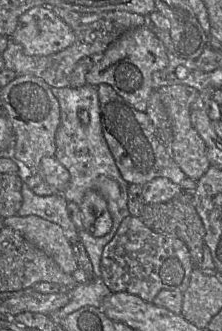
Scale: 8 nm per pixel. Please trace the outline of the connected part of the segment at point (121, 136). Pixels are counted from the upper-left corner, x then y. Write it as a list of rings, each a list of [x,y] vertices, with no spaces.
[[[108,84],[98,85],[97,90],[103,136],[124,180],[143,185],[156,177],[165,177],[192,192],[196,181],[189,178],[172,157],[171,126],[157,90],[151,92],[143,112],[127,103]]]

